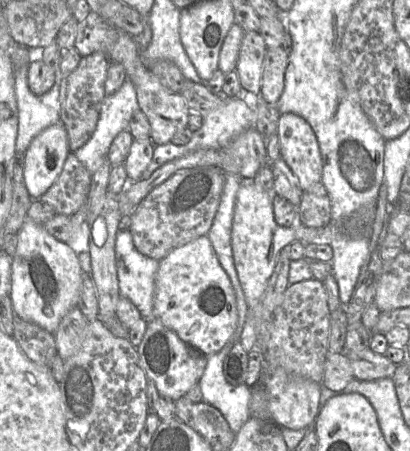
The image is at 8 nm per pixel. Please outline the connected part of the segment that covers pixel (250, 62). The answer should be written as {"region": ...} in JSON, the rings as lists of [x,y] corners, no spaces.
{"region":[[[246,31],[236,65],[236,73],[241,87],[260,94],[262,66],[267,46],[262,36],[255,31]]]}

